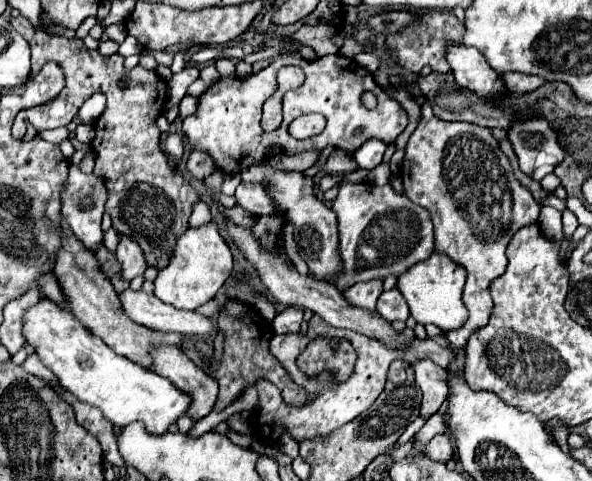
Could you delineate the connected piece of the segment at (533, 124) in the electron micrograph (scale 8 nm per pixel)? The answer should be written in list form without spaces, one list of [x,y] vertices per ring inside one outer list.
[[[532,118],[520,124],[516,122],[510,130],[506,130],[506,136],[518,156],[520,170],[530,174],[534,180],[554,172],[556,164],[560,164],[564,158],[558,132],[550,126],[550,122],[546,122],[546,118]]]

